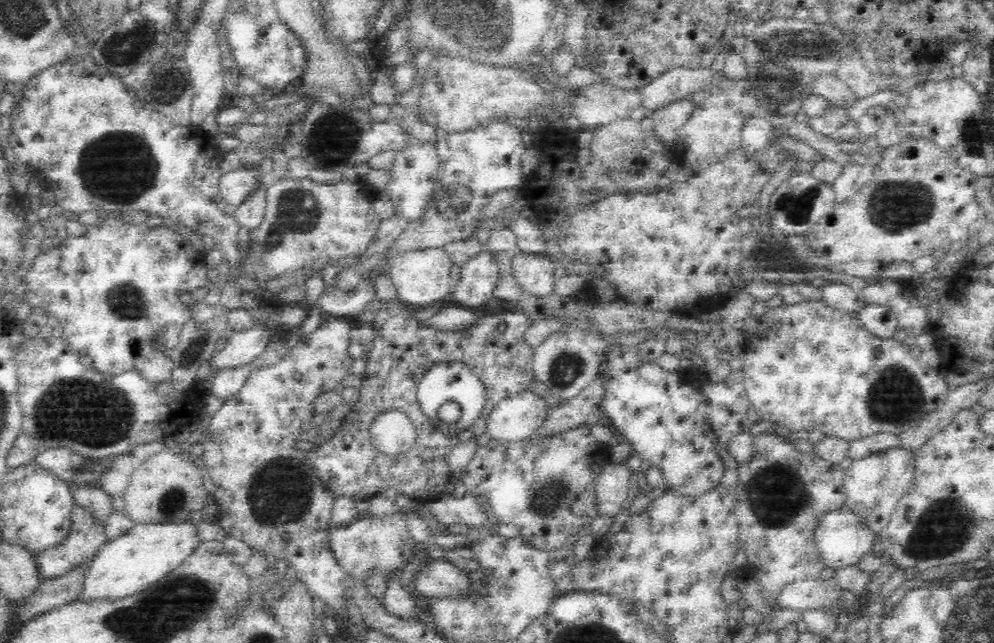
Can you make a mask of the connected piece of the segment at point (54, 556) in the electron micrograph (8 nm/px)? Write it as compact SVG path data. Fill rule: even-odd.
M73 503L70 506L68 520L70 520L70 524L66 528L66 532L62 532L63 536L54 545L30 550L30 560L35 564L34 575L36 575L38 582L56 579L69 573L73 568L88 563L94 557L98 548L101 548L101 545L108 540L102 530L100 518L90 508Z

